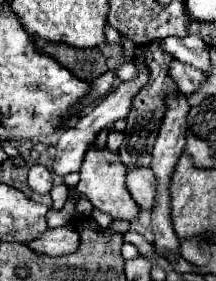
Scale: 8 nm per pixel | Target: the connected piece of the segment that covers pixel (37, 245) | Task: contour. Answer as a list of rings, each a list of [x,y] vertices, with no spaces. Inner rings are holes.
[[[73,226],[49,228],[27,246],[41,256],[67,256],[79,248],[79,234]]]

